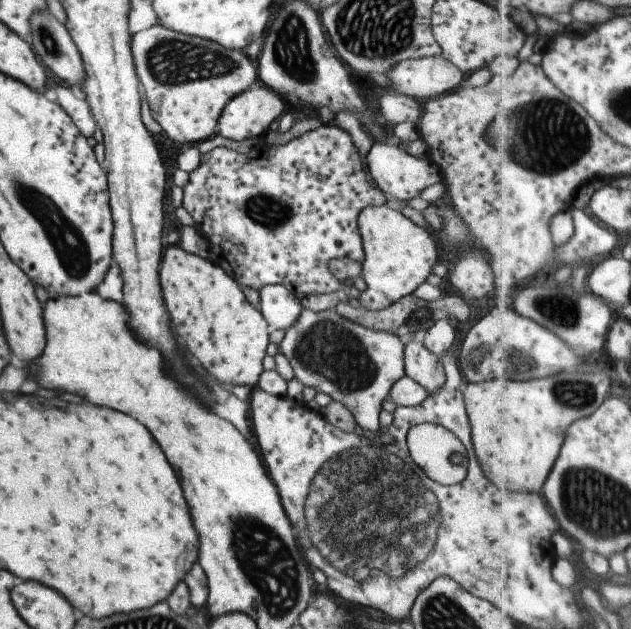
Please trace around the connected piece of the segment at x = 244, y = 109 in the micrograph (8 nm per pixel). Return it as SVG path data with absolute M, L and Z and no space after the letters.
M260 80L247 87L245 91L229 99L217 119L217 132L233 141L257 138L268 131L269 123L283 115L284 107L281 97L273 94Z

